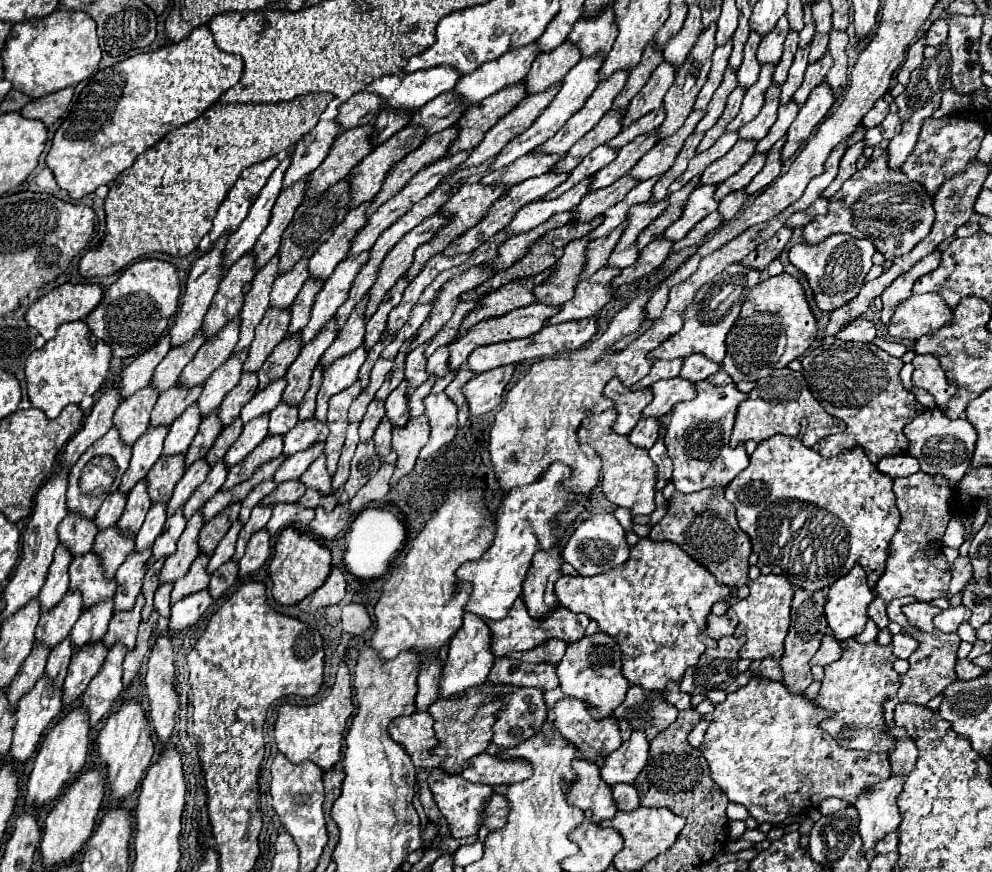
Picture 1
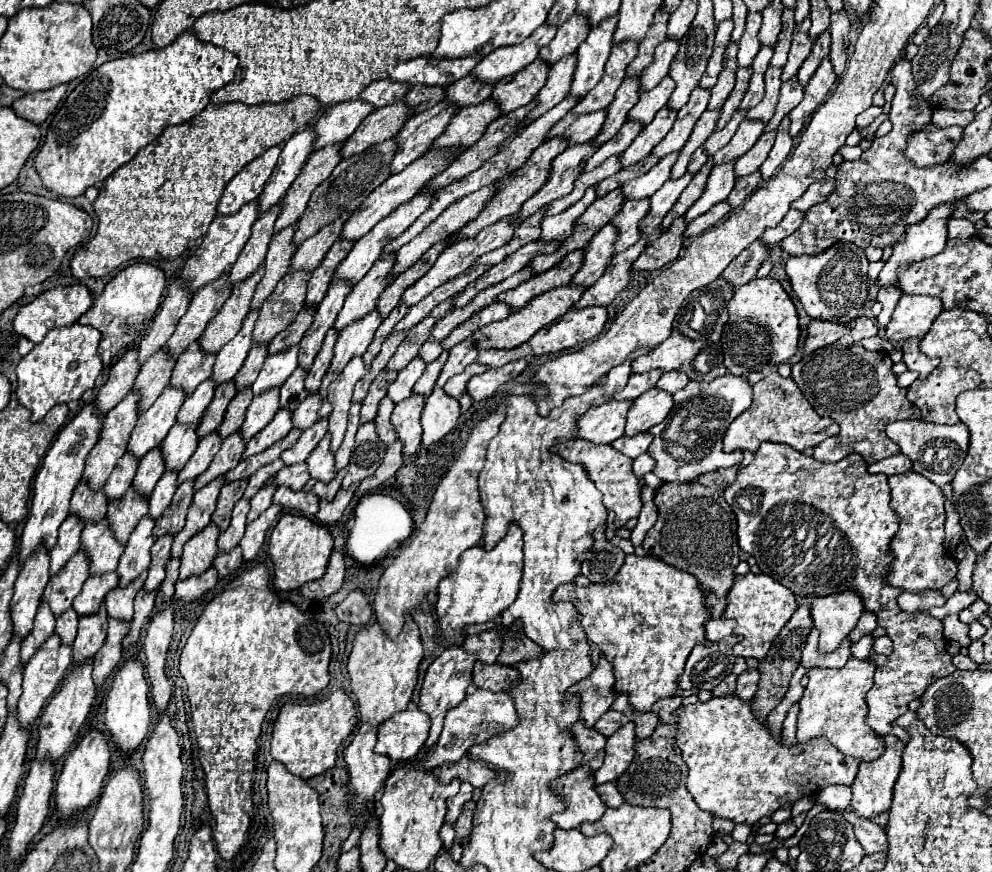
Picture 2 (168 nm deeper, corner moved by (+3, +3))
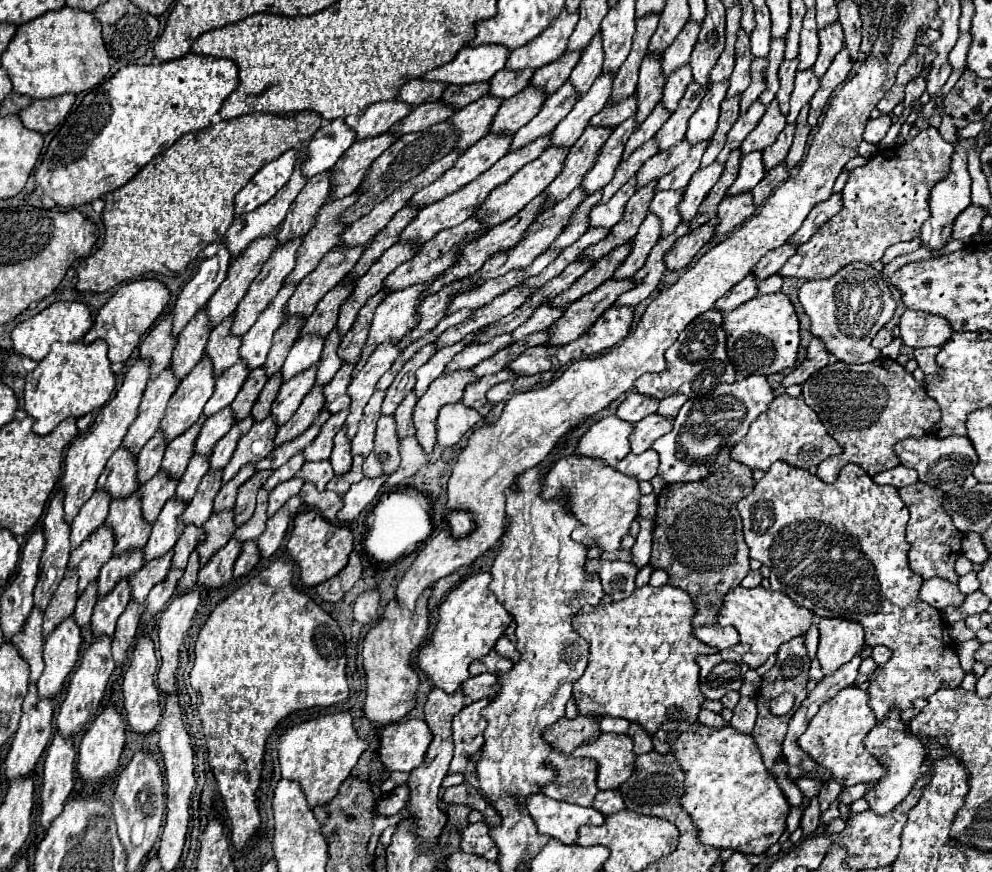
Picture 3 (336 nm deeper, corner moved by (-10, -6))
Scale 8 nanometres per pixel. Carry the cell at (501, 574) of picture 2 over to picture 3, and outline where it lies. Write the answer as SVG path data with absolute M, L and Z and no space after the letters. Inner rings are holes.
M481 572L465 578L461 586L451 590L447 600L439 606L439 616L433 634L417 652L417 666L431 680L433 688L441 688L445 694L457 692L457 688L469 678L469 664L487 656L499 636L511 624L511 614L489 590L491 580L489 572Z

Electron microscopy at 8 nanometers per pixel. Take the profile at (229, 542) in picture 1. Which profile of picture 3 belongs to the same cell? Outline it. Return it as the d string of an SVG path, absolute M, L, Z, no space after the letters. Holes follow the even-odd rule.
M261 488L259 494L257 494L257 508L255 508L253 516L251 516L243 526L239 526L239 528L235 530L235 538L237 538L239 542L257 540L257 538L263 534L265 522L267 522L267 514L265 514L265 512L267 512L267 496L269 496L269 492L267 492L265 488Z

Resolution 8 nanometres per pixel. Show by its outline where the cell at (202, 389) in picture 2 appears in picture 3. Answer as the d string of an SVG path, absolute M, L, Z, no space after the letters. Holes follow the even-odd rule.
M241 358L237 364L233 364L231 368L227 368L219 378L217 378L217 384L215 384L215 394L209 398L209 402L205 404L205 416L211 416L215 412L219 412L221 408L229 406L237 392L241 390L245 378L249 376L249 366L245 364L245 360Z

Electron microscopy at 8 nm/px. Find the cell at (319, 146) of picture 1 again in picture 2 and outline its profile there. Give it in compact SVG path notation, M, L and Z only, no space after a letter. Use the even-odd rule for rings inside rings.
M360 99L326 107L322 111L322 115L316 119L316 123L312 125L312 129L316 133L314 151L318 151L326 145L344 143L352 135L352 131L356 131L360 121L372 111L374 111L374 107Z

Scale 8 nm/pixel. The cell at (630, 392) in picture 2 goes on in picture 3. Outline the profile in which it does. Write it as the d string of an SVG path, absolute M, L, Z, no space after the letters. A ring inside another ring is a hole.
M635 390L627 394L627 398L619 404L617 408L617 418L629 422L629 424L635 424L639 420L643 420L645 416L657 412L657 406L659 402L653 400L653 398L645 398L641 394L637 394Z

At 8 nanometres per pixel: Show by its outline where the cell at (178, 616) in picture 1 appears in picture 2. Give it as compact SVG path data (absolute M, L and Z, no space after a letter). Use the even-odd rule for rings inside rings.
M210 567L206 573L198 575L198 577L190 577L190 579L178 581L178 583L176 583L176 593L174 593L174 597L192 603L192 601L200 599L204 593L208 593L210 589L214 589L216 581L218 581L216 569Z

